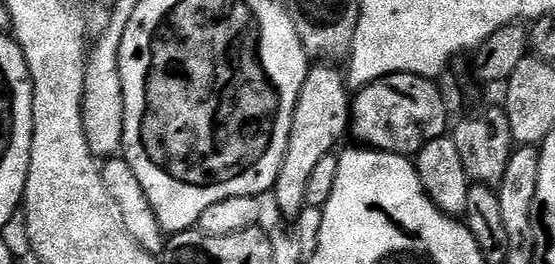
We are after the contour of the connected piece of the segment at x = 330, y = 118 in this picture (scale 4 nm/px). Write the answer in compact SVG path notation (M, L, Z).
M320 62L309 67L306 82L302 82L302 90L298 94L298 102L294 106L294 118L290 126L290 138L286 146L286 154L282 158L282 170L278 170L274 197L276 208L290 222L305 208L304 198L306 185L314 166L326 154L337 147L340 136L347 137L350 132L352 105L350 88L346 76L339 67L328 62Z

